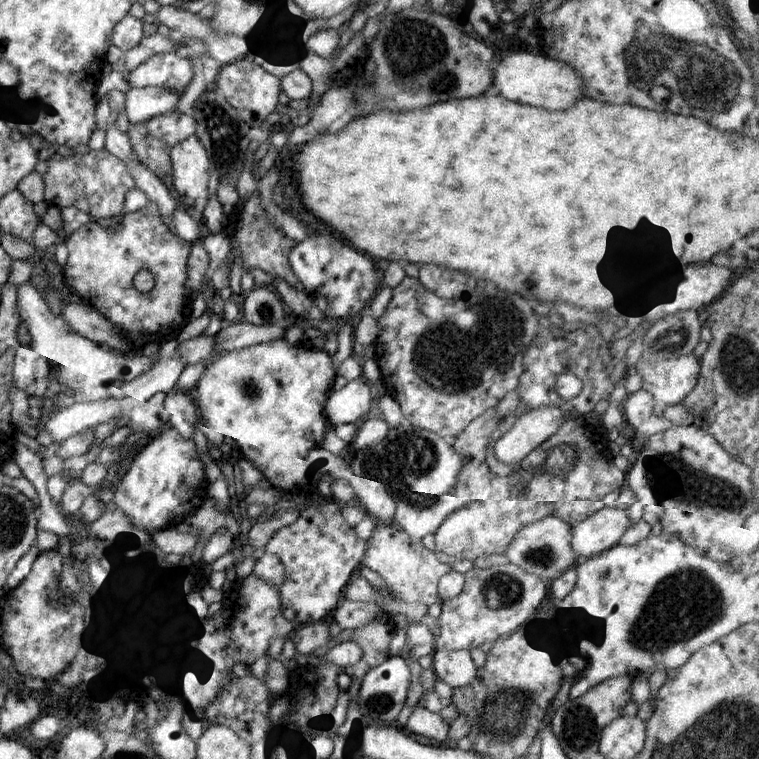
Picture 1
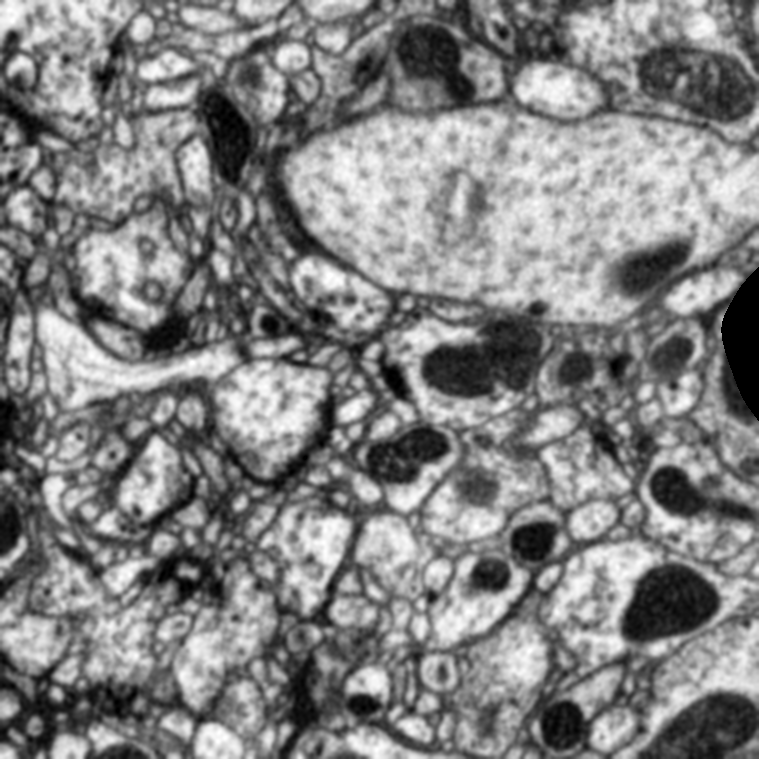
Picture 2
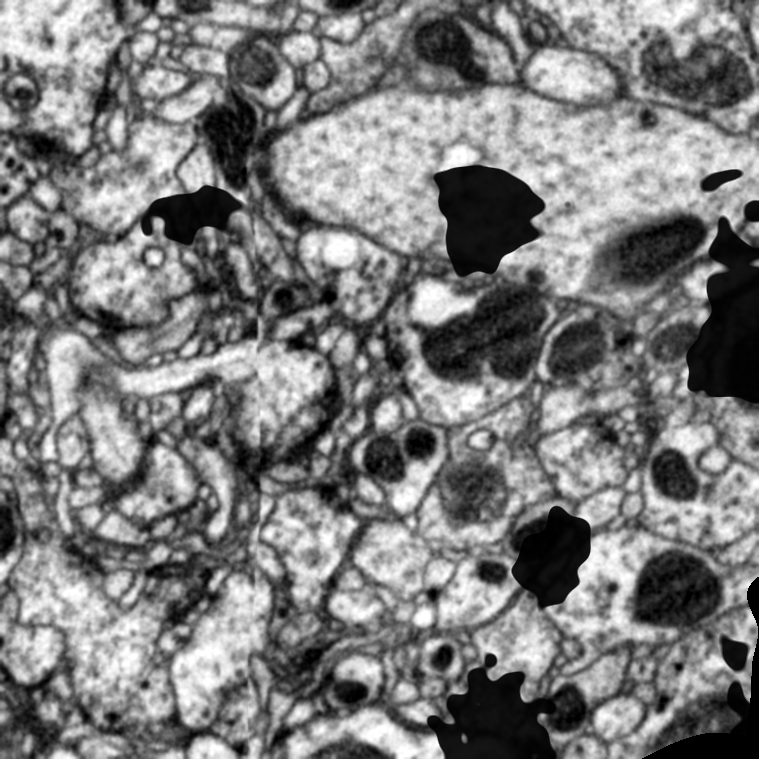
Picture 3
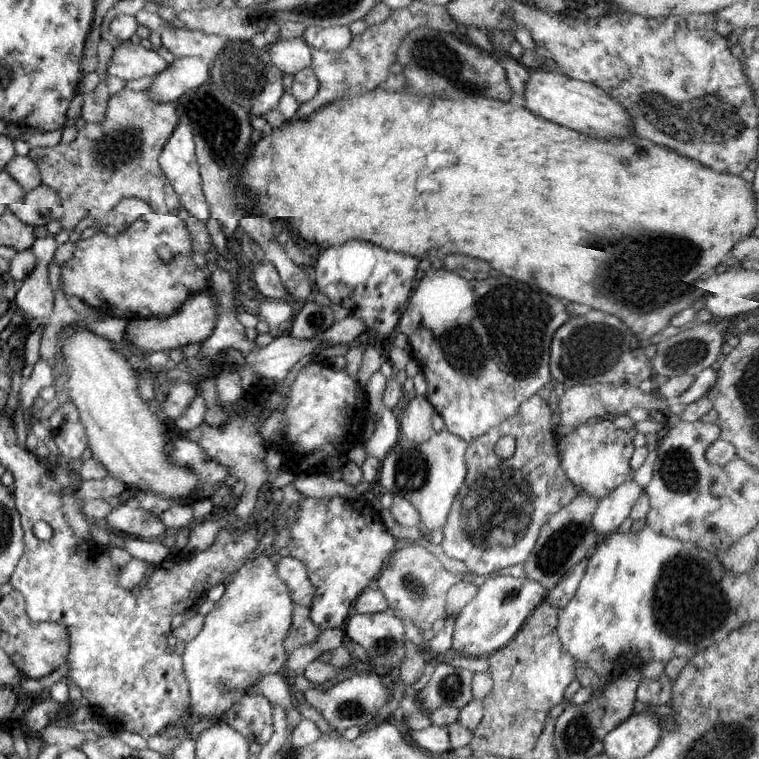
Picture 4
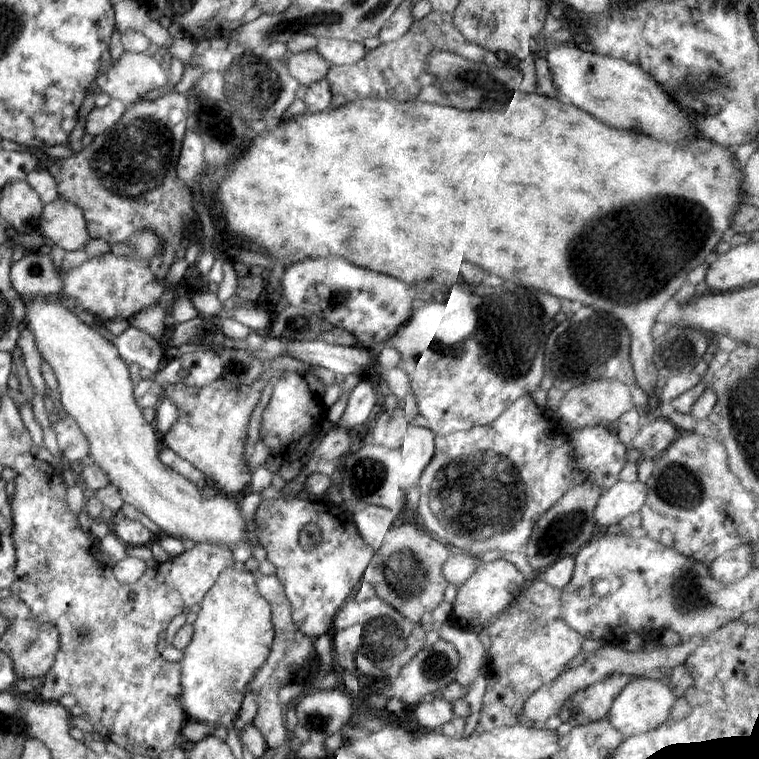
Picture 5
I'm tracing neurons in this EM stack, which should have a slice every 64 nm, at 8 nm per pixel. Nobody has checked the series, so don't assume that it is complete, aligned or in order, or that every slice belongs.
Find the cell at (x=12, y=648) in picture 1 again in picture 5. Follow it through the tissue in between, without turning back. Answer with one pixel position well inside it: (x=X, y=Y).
(x=33, y=645)

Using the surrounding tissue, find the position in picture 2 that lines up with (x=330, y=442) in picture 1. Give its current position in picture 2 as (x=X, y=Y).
(x=339, y=441)

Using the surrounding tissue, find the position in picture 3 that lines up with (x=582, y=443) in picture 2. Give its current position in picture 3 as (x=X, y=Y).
(x=582, y=432)

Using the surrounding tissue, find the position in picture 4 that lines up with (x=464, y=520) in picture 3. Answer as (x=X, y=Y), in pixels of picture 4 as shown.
(x=487, y=540)

